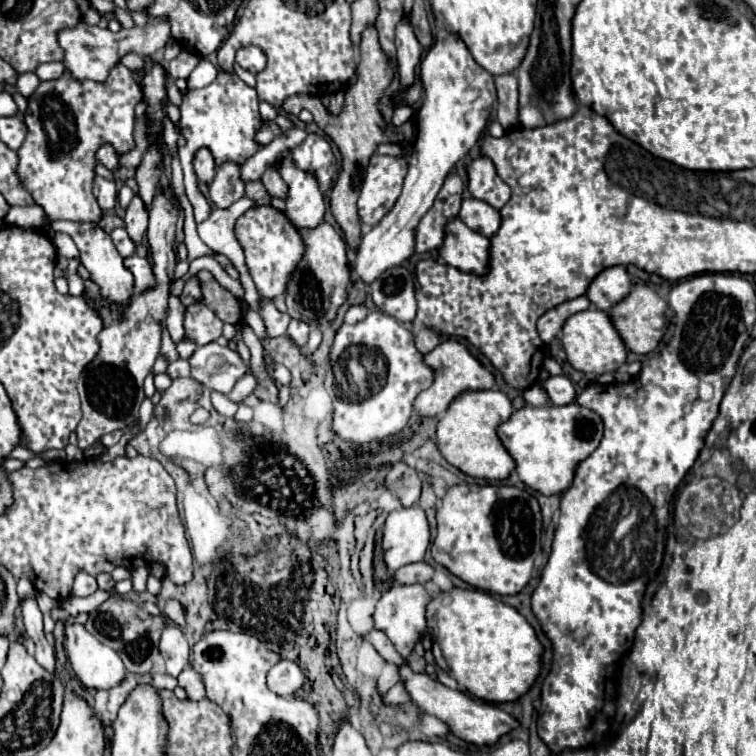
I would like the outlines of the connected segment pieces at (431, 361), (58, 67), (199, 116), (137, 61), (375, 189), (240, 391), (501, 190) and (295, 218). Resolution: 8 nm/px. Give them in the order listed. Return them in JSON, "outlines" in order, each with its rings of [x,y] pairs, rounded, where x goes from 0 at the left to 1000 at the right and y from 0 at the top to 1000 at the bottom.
{"outlines":[[[[590,448],[585,451],[574,464],[561,470],[561,480],[574,491],[574,507],[553,520],[550,530],[548,530],[548,541],[553,544],[556,552],[577,552],[582,546],[587,546],[595,536],[595,530],[619,515],[651,515],[653,512],[653,496],[638,485],[638,480],[632,475],[627,475],[619,462],[601,451],[601,448]]],[[[58,83],[56,89],[50,89],[48,99],[53,107],[69,107],[77,104],[85,97],[85,86],[82,83]]],[[[291,94],[286,107],[267,118],[254,118],[243,123],[241,139],[238,139],[238,179],[246,184],[246,194],[238,197],[235,208],[243,224],[243,247],[246,258],[257,274],[259,295],[267,295],[278,287],[278,271],[265,258],[259,245],[259,231],[254,224],[254,208],[262,194],[275,194],[286,210],[286,218],[296,213],[312,213],[323,216],[331,205],[336,205],[344,194],[336,189],[336,173],[347,165],[347,155],[341,149],[341,128],[333,115],[320,110],[312,97],[296,97]]],[[[172,70],[172,73],[164,73],[161,81],[159,81],[164,89],[169,89],[175,97],[185,97],[190,91],[190,81],[185,73],[180,70]]],[[[495,202],[483,226],[474,263],[474,284],[481,298],[492,300],[516,282],[532,255],[540,226],[534,208]]],[[[328,485],[325,488],[325,493],[323,493],[323,499],[310,509],[310,515],[299,522],[304,530],[312,530],[312,533],[317,533],[325,522],[331,522],[333,517],[336,517],[336,512],[339,512],[339,501],[336,501],[336,493],[333,493],[333,488]]],[[[632,205],[616,221],[616,229],[619,229],[619,253],[624,255],[624,261],[638,263],[656,276],[664,276],[669,271],[669,266],[675,263],[675,247],[659,234],[656,221],[646,208]]],[[[373,200],[365,224],[381,247],[378,284],[392,300],[418,300],[429,287],[426,253],[421,237],[410,226],[399,226],[386,213],[386,200]]]]}

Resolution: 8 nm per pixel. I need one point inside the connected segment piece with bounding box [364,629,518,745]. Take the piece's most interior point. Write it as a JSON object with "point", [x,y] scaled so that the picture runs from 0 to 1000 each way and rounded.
{"point":[635,956]}

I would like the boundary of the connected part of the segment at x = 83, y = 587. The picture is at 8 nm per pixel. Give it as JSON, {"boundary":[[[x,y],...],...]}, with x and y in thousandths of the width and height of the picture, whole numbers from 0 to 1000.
{"boundary":[[[106,755],[106,758],[101,761],[98,776],[95,776],[95,787],[101,787],[101,790],[116,790],[116,787],[122,787],[127,779],[130,779],[127,763],[114,761],[111,755]]]}

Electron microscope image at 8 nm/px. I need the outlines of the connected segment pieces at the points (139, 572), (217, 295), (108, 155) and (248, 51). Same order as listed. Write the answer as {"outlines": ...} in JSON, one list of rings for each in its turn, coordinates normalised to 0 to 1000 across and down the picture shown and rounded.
{"outlines":[[[[183,750],[175,755],[175,771],[177,783],[189,783],[193,780],[193,769],[197,762],[194,750]]],[[[262,358],[262,372],[267,380],[267,390],[270,390],[270,401],[296,425],[296,427],[315,427],[317,425],[317,409],[312,401],[312,390],[294,382],[280,361],[275,358]]],[[[135,189],[127,200],[127,213],[135,216],[138,221],[143,221],[146,226],[153,226],[156,224],[156,205],[151,200],[151,194],[146,189]]],[[[323,62],[312,70],[312,83],[339,99],[341,94],[347,94],[352,89],[352,75],[347,73],[347,67],[341,62]]]]}

